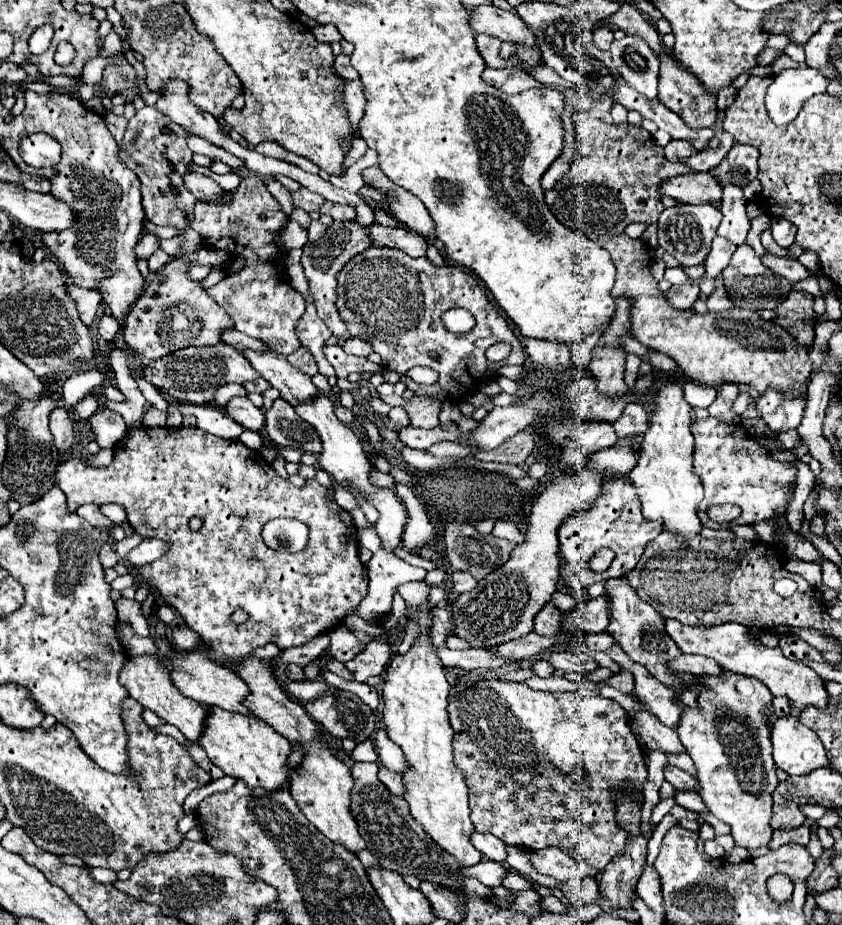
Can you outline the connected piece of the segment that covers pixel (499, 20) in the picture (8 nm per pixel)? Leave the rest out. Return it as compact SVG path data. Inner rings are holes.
M479 6L475 10L469 10L469 16L469 24L475 32L497 36L499 40L511 42L515 46L537 46L533 30L515 12L505 12L497 6Z

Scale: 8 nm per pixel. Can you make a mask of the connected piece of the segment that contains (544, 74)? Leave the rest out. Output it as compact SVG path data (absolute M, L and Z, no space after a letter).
M542 64L533 68L530 74L540 83L548 86L573 86L570 82L561 78L551 67Z

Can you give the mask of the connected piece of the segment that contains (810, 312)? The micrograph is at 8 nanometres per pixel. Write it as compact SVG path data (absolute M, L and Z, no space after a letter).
M791 292L777 308L777 324L781 324L787 334L799 344L811 348L815 340L815 298L807 292Z

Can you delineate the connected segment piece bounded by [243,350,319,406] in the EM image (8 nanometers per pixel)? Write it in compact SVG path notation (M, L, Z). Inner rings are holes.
M245 350L245 358L251 362L251 366L273 386L281 392L281 398L287 400L291 406L309 404L319 396L319 390L311 382L307 374L297 370L287 362L283 354L269 352L253 352Z

